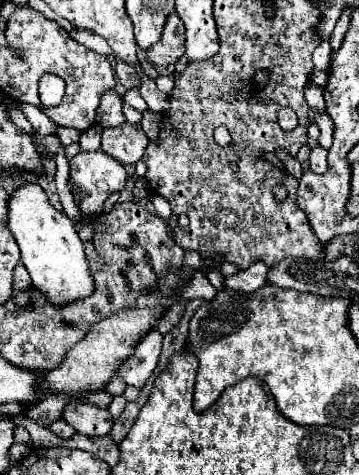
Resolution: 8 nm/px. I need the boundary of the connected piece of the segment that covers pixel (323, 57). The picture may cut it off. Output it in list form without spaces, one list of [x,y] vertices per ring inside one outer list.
[[[321,42],[317,48],[315,48],[312,61],[314,64],[314,68],[327,72],[330,66],[330,56],[331,56],[331,46],[329,42]]]

